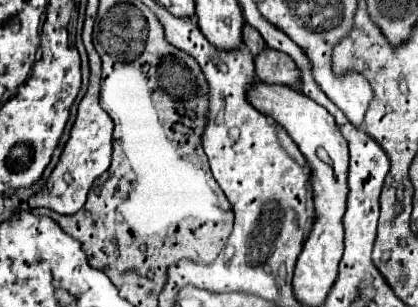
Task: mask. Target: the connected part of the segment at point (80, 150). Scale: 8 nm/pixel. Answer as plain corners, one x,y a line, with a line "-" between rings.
91,53
89,57
91,65
91,77
89,87
79,103
77,119
71,127
69,141
65,143
65,149
59,157
57,167
49,175
43,189
39,189
39,201
29,201
31,207
47,207
51,211
57,211
61,215
73,215
85,205
85,197
89,193
91,183
109,169
111,165
111,149
113,149
113,121
111,117
101,109
99,105
99,81
101,81
101,59
97,53

